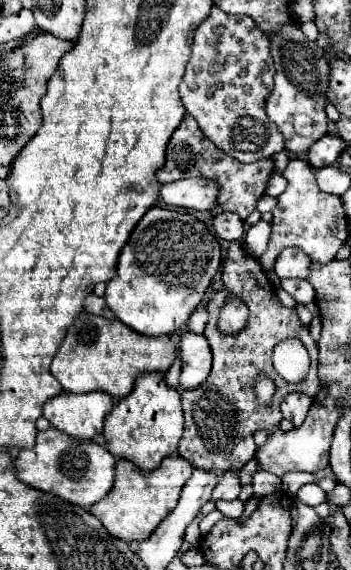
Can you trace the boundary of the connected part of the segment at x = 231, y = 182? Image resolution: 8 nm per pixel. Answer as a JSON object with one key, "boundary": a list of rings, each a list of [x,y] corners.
{"boundary":[[[185,116],[181,126],[175,130],[175,134],[169,140],[167,162],[157,172],[157,178],[161,184],[171,182],[171,180],[181,180],[185,176],[213,178],[219,184],[219,200],[211,214],[221,214],[229,210],[229,212],[239,214],[245,220],[255,210],[255,202],[263,196],[265,184],[271,174],[273,174],[273,160],[257,160],[253,164],[241,164],[237,160],[231,160],[213,142],[205,138],[205,134],[199,130],[197,122],[191,116]]]}

